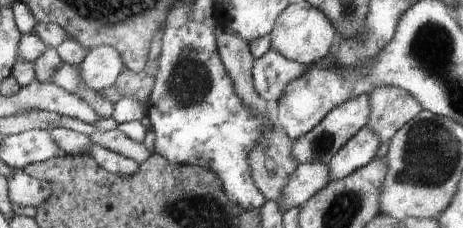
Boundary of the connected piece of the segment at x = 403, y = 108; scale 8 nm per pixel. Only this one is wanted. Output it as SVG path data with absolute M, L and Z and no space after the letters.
M386 86L369 93L367 128L381 141L390 141L396 132L423 109L404 90Z

